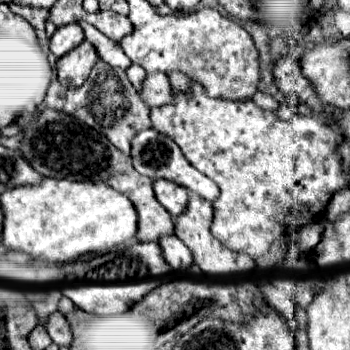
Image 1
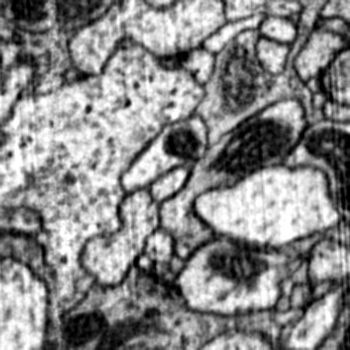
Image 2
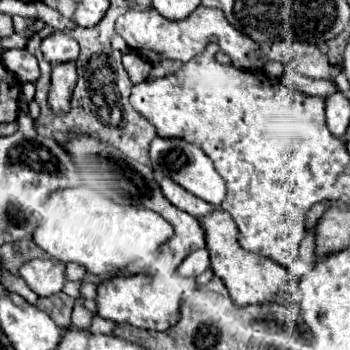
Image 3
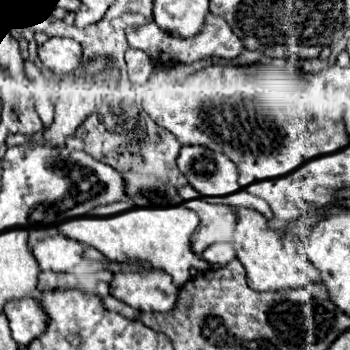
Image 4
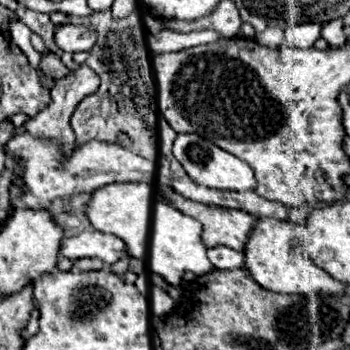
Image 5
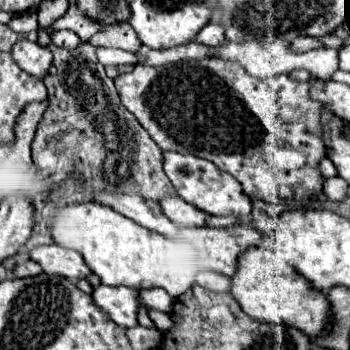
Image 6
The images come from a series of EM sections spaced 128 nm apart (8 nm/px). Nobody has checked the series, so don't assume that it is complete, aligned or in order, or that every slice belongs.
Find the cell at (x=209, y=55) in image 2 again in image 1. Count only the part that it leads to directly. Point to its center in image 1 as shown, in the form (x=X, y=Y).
(x=155, y=91)

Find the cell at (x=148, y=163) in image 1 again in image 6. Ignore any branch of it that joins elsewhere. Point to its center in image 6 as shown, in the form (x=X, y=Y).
(x=202, y=183)

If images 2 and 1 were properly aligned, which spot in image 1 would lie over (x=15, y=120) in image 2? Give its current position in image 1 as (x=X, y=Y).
(x=330, y=137)

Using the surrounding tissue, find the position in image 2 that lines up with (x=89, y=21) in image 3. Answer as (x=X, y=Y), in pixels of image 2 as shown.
(x=249, y=7)

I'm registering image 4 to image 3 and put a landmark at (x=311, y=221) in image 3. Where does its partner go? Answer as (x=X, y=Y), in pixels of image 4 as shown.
(x=323, y=199)

